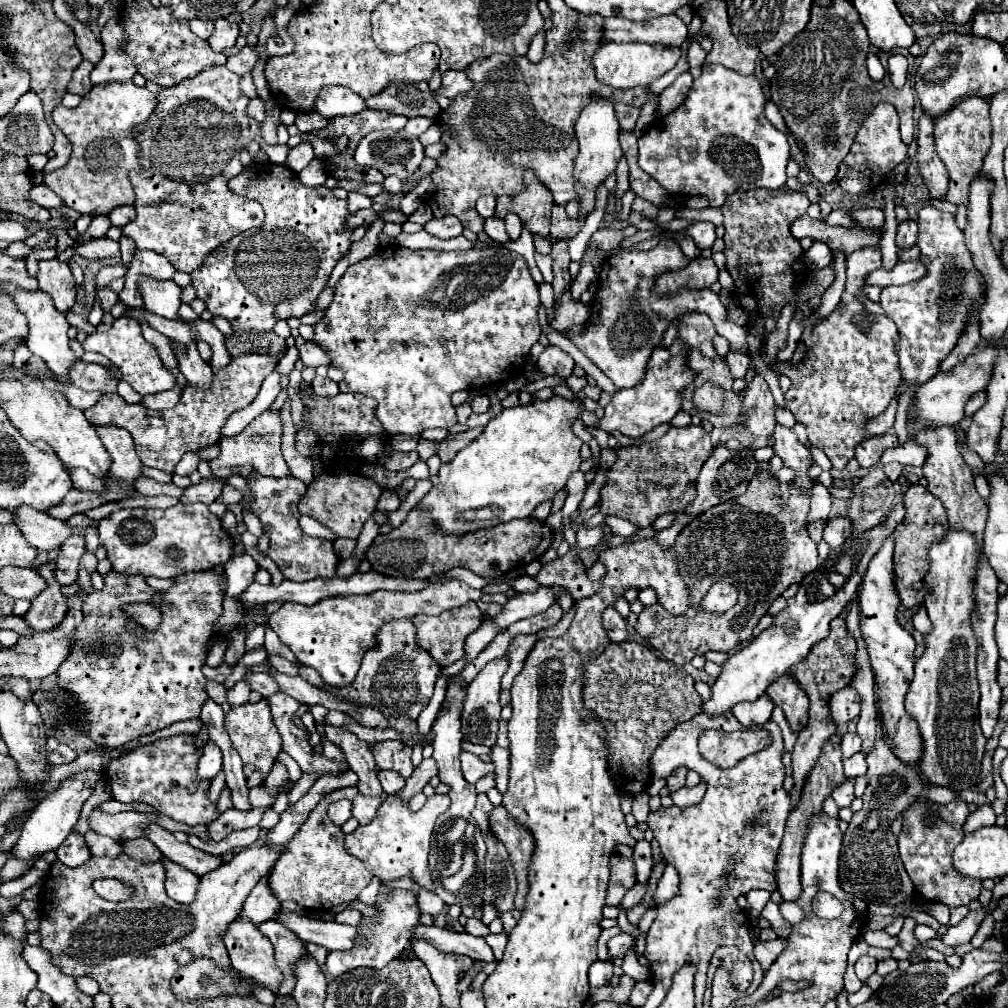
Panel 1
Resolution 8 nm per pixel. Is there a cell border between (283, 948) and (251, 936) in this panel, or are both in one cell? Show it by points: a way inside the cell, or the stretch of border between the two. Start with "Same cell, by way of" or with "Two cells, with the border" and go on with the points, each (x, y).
Two cells, with the border (259, 927), (260, 932), (263, 932), (273, 944), (276, 966), (280, 968), (280, 972), (283, 974), (282, 983), (275, 992)

